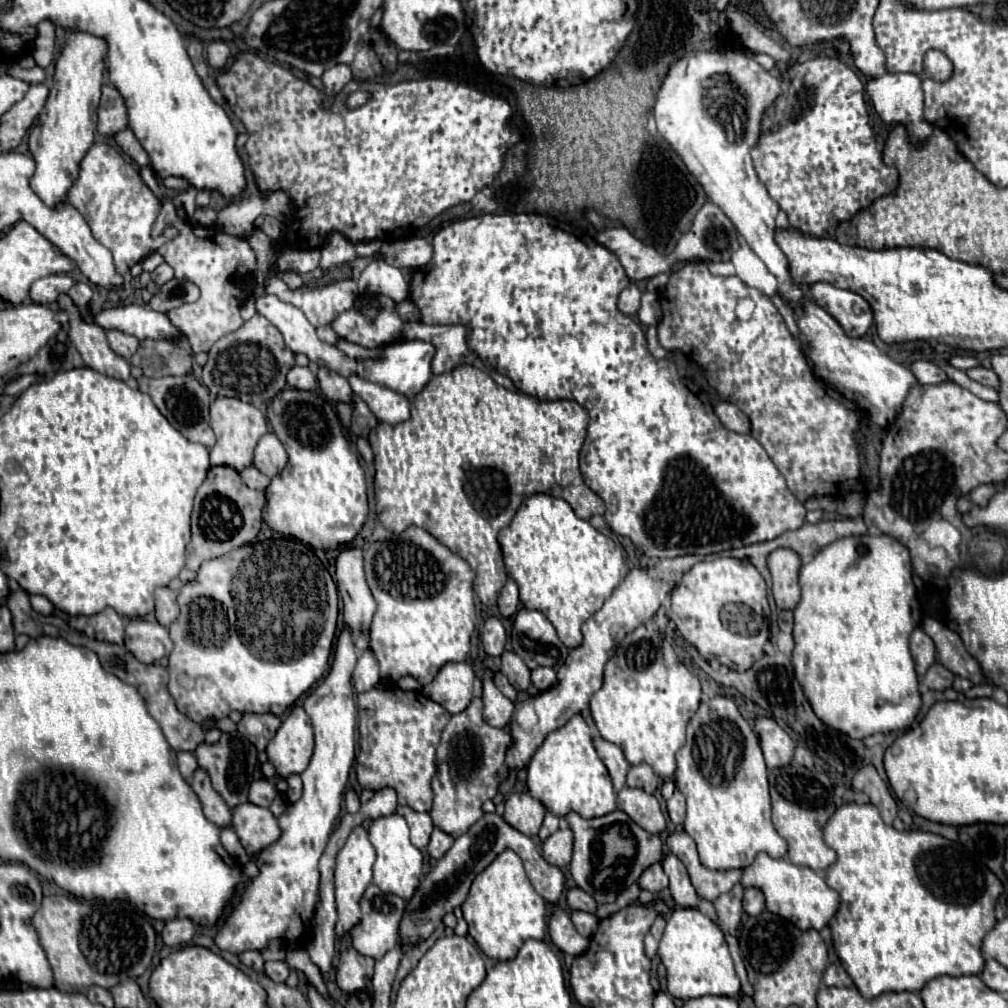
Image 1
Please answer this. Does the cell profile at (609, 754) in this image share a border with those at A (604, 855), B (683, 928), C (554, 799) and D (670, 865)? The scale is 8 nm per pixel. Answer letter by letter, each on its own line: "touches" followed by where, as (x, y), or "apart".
A: apart
B: apart
C: touches (603, 764)
D: apart

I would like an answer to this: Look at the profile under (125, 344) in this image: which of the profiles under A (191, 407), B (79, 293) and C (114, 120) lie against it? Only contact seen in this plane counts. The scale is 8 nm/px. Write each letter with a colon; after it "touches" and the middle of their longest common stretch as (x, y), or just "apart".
A: apart
B: apart
C: apart

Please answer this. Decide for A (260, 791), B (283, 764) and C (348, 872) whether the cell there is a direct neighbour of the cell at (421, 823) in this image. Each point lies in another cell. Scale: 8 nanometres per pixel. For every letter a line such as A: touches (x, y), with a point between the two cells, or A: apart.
A: apart
B: apart
C: apart

